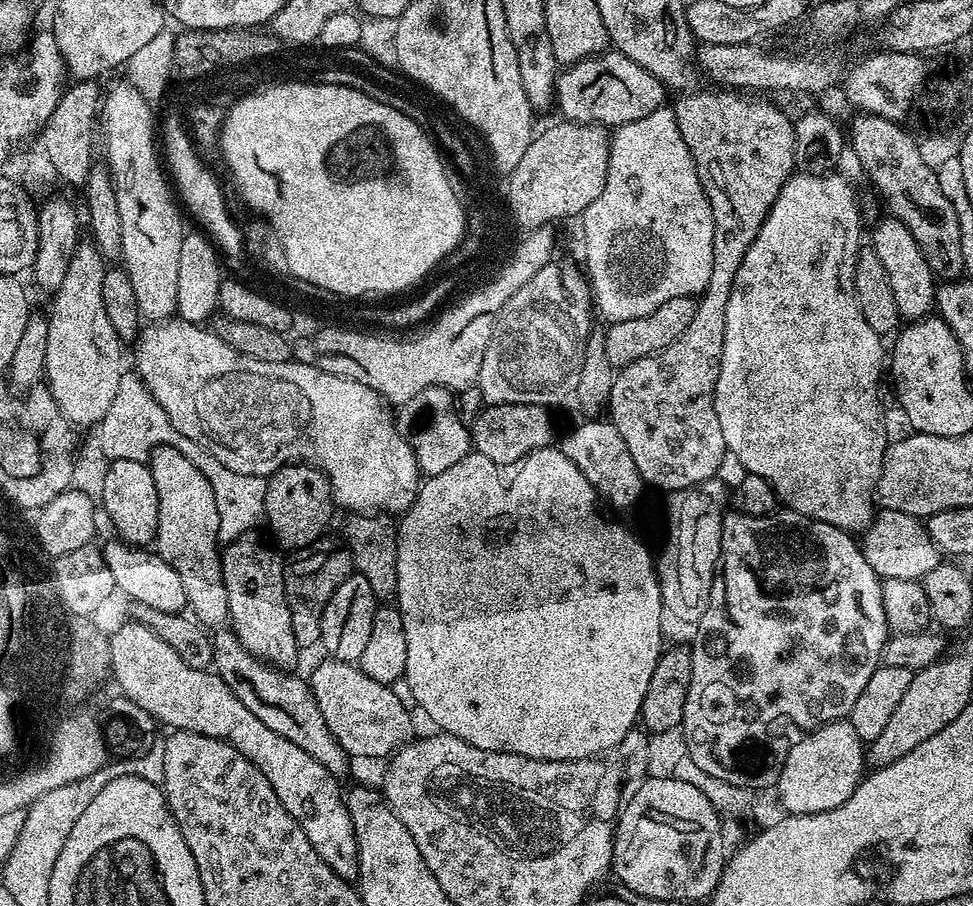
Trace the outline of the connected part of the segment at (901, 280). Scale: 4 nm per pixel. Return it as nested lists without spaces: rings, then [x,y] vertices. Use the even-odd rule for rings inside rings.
[[[895,218],[887,219],[873,230],[870,247],[878,254],[882,267],[886,269],[886,278],[890,278],[890,294],[894,294],[894,302],[898,302],[901,317],[911,322],[933,311],[938,280],[905,224]]]

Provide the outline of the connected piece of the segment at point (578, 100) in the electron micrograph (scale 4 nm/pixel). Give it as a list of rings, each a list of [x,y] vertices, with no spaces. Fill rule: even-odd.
[[[608,50],[590,59],[580,60],[569,65],[558,77],[556,82],[556,106],[560,108],[563,119],[572,120],[580,124],[598,124],[607,128],[617,128],[630,122],[646,118],[654,110],[665,105],[665,83],[654,78],[649,71],[621,52]]]

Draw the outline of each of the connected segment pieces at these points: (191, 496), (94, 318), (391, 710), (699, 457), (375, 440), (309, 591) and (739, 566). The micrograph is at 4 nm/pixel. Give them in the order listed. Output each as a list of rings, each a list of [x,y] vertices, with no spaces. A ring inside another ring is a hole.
[[[172,445],[156,446],[151,452],[150,467],[158,490],[155,551],[178,570],[178,578],[182,578],[186,589],[187,611],[196,623],[208,630],[219,629],[223,625],[220,623],[228,620],[228,603],[220,565],[222,552],[218,547],[219,516],[214,490],[202,470]]]
[[[77,243],[74,254],[70,258],[70,266],[62,278],[62,286],[58,286],[51,297],[52,309],[46,312],[49,330],[43,379],[69,425],[81,424],[82,427],[88,428],[91,424],[92,427],[99,425],[109,410],[114,394],[117,393],[118,384],[126,373],[126,367],[124,367],[125,345],[111,325],[102,296],[106,271],[104,255],[100,253],[95,243],[84,243]]]
[[[324,658],[310,675],[310,683],[318,710],[322,710],[326,726],[330,726],[330,734],[338,738],[342,750],[346,750],[349,757],[365,756],[368,760],[375,756],[388,758],[397,748],[404,747],[413,739],[413,713],[396,700],[391,686],[366,678],[364,671],[355,663]]]
[[[712,86],[709,92],[692,92],[674,104],[678,130],[694,158],[698,178],[710,185],[707,194],[714,214],[714,266],[690,326],[680,338],[657,354],[638,358],[621,367],[613,378],[606,407],[610,422],[618,434],[622,434],[622,442],[626,442],[630,458],[634,458],[634,466],[638,466],[638,474],[642,474],[645,485],[652,487],[653,484],[664,492],[680,494],[695,489],[702,482],[713,479],[724,464],[726,449],[714,398],[726,334],[726,302],[730,302],[730,290],[738,266],[742,266],[742,258],[746,258],[746,250],[750,250],[758,230],[762,230],[762,222],[766,222],[766,214],[770,214],[782,186],[794,175],[795,168],[792,167],[798,164],[793,117],[764,100],[747,100],[744,96],[747,95]]]
[[[169,318],[159,321],[159,323],[149,323],[149,325],[148,329],[145,327],[139,333],[138,343],[135,345],[135,347],[137,346],[135,374],[144,381],[150,394],[157,400],[158,406],[169,416],[173,427],[186,437],[192,438],[198,446],[204,447],[218,462],[226,466],[226,469],[232,470],[234,474],[267,478],[273,476],[279,468],[286,464],[303,462],[313,465],[327,476],[332,487],[333,501],[339,507],[341,504],[342,507],[349,508],[347,511],[352,514],[403,514],[415,502],[422,483],[422,473],[416,461],[416,455],[411,443],[405,437],[403,440],[399,430],[392,425],[393,409],[389,407],[383,396],[370,390],[370,386],[366,386],[360,380],[351,380],[345,376],[328,372],[323,366],[317,366],[315,363],[299,364],[293,359],[286,362],[258,362],[258,358],[246,358],[246,354],[231,348],[221,336],[216,335],[215,331],[208,329],[207,332],[207,327],[191,324],[179,318]]]
[[[339,546],[331,552],[328,548],[317,547],[315,550],[304,550],[299,553],[297,560],[288,560],[284,566],[284,589],[286,590],[286,602],[290,606],[290,622],[294,626],[294,638],[296,639],[297,649],[317,647],[320,644],[320,635],[322,634],[322,614],[326,602],[330,602],[330,598],[334,594],[334,590],[338,590],[338,586],[342,586],[342,582],[346,582],[348,576],[353,575],[352,555],[347,547]]]
[[[735,510],[729,511],[722,522],[722,550],[716,577],[712,580],[710,602],[706,606],[706,614],[694,626],[696,637],[690,641],[692,650],[692,673],[690,674],[690,690],[686,694],[684,707],[684,744],[686,753],[698,764],[699,769],[707,774],[734,786],[751,790],[770,788],[780,781],[780,771],[788,757],[790,739],[784,731],[792,723],[800,730],[821,728],[831,720],[843,720],[851,713],[854,702],[858,702],[858,694],[862,694],[866,682],[870,682],[870,674],[881,667],[881,656],[884,645],[890,637],[890,629],[884,617],[882,606],[882,580],[868,564],[861,552],[861,547],[849,533],[841,528],[830,526],[826,522],[818,522],[806,518],[791,510],[777,510],[770,516],[747,516]]]

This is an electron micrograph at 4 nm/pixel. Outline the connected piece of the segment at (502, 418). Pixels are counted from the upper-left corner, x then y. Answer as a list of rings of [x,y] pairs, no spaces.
[[[502,403],[485,405],[474,422],[471,421],[470,431],[472,433],[473,451],[480,456],[484,456],[501,468],[513,467],[522,461],[529,453],[540,448],[549,447],[552,443],[552,420],[548,416],[549,409],[540,404],[518,404]]]

